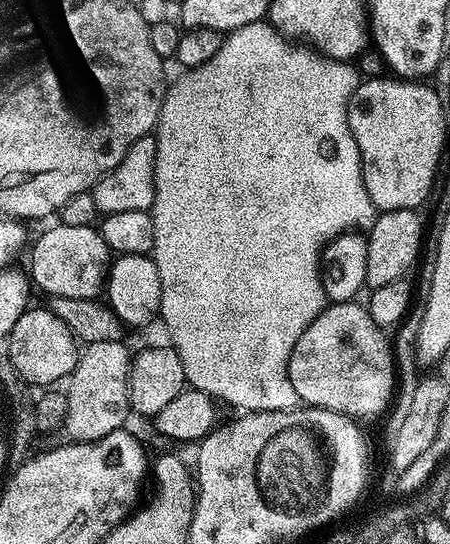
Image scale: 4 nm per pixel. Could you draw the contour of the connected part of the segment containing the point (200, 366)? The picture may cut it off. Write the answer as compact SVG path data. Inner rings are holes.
M263 20L244 24L244 28L231 30L225 35L220 52L211 62L206 62L202 66L195 66L189 71L187 78L182 78L178 83L171 85L166 93L166 100L162 105L162 115L158 118L156 127L156 137L158 139L157 166L154 169L154 203L150 205L149 212L152 216L152 224L156 228L156 244L152 251L152 257L156 264L156 272L160 272L160 322L166 325L166 334L169 345L173 346L175 352L180 356L180 364L184 364L184 376L187 383L193 389L209 394L211 398L219 403L227 402L230 406L236 406L240 412L292 412L299 409L300 403L296 396L296 388L292 388L292 380L288 376L288 364L292 356L292 348L296 348L296 340L304 336L304 328L320 316L320 312L326 309L328 299L325 290L322 287L322 271L320 269L320 251L327 243L334 238L357 228L359 231L369 231L370 225L374 223L376 217L376 207L368 196L368 188L364 188L364 176L362 175L362 161L360 160L360 148L356 148L356 140L348 128L348 116L346 115L346 106L350 102L352 92L360 81L360 75L357 69L350 62L338 62L334 58L326 58L309 48L303 48L293 41L287 40L277 33L269 21Z

